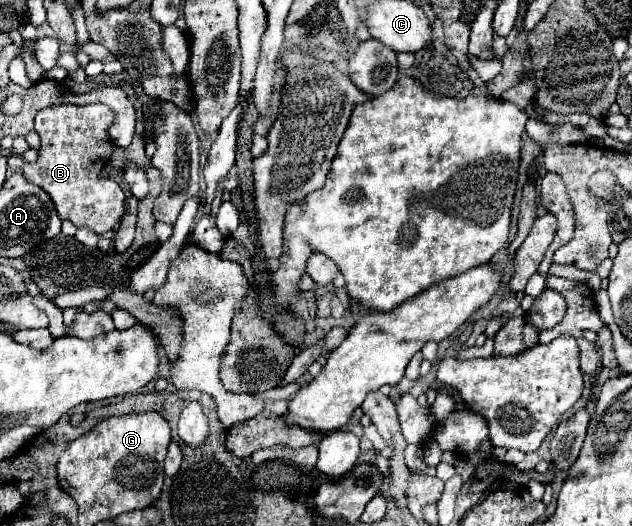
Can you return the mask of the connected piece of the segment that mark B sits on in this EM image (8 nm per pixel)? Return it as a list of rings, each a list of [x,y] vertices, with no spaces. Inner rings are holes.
[[[63,104],[37,112],[35,130],[41,136],[41,150],[37,162],[23,168],[23,176],[51,196],[61,220],[71,220],[77,228],[85,226],[97,234],[113,230],[125,212],[125,196],[119,184],[99,176],[113,146],[107,134],[109,124],[113,124],[113,110],[103,104]]]

